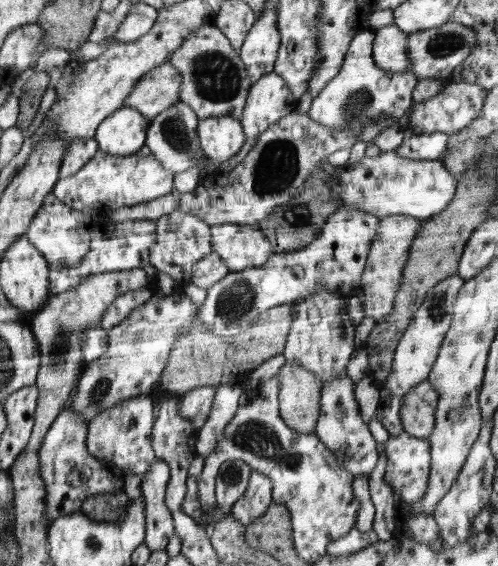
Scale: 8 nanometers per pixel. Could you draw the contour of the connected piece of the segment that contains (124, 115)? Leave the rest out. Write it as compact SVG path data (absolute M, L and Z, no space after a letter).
M124 105L103 121L93 138L108 153L132 156L145 144L150 123L137 109Z

